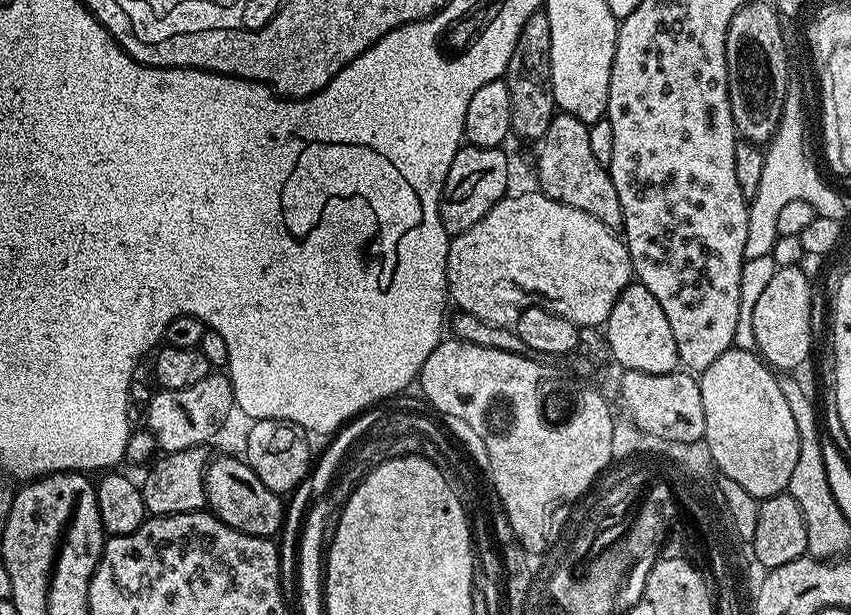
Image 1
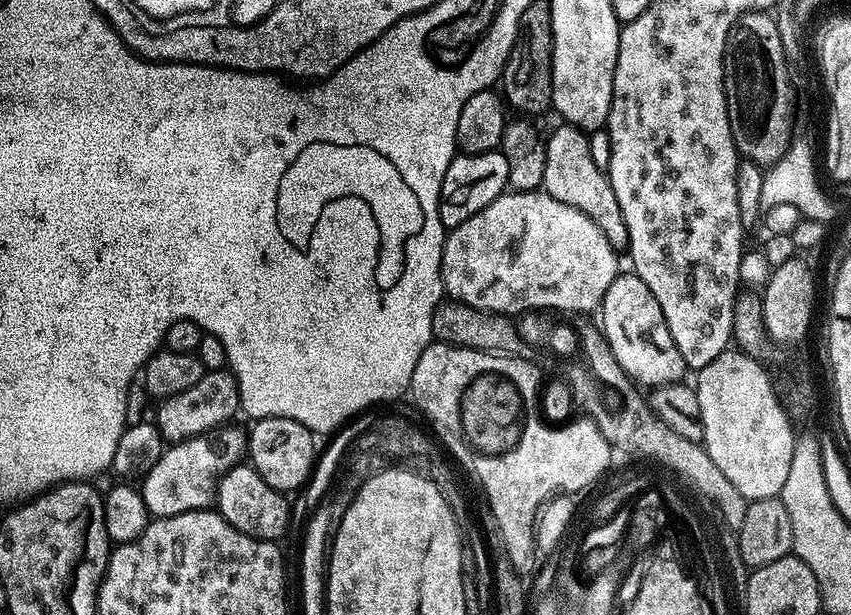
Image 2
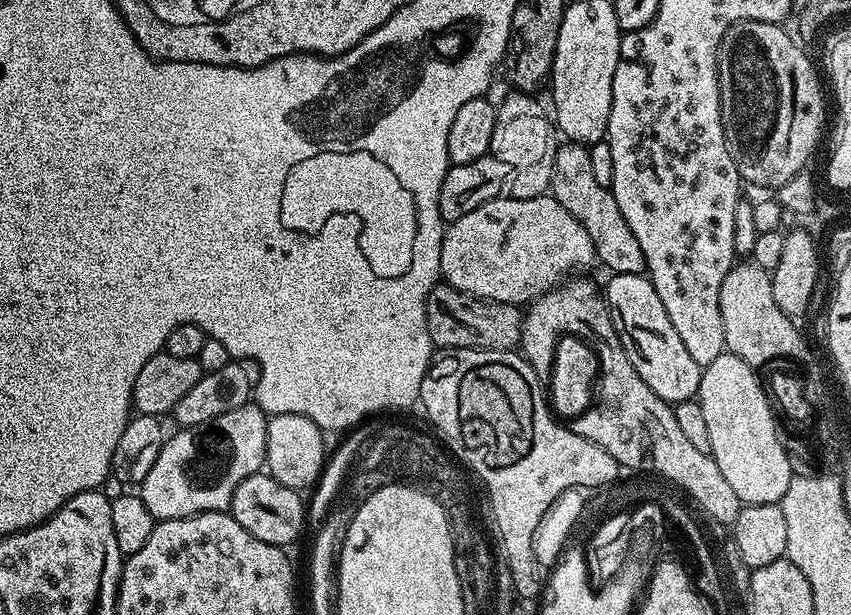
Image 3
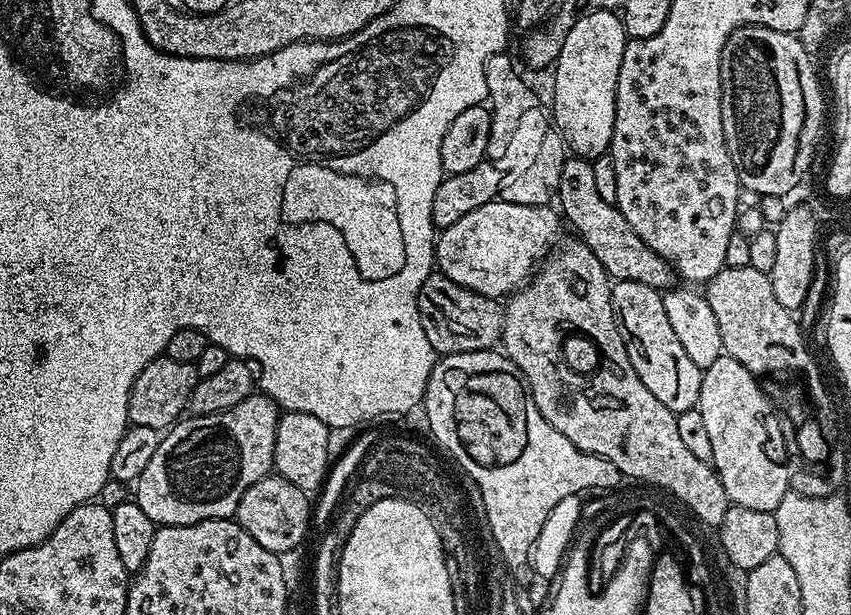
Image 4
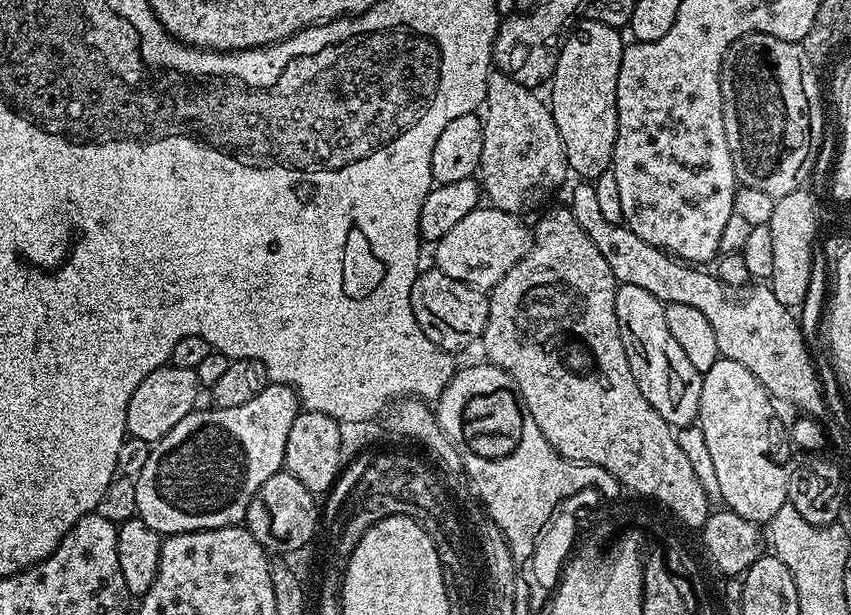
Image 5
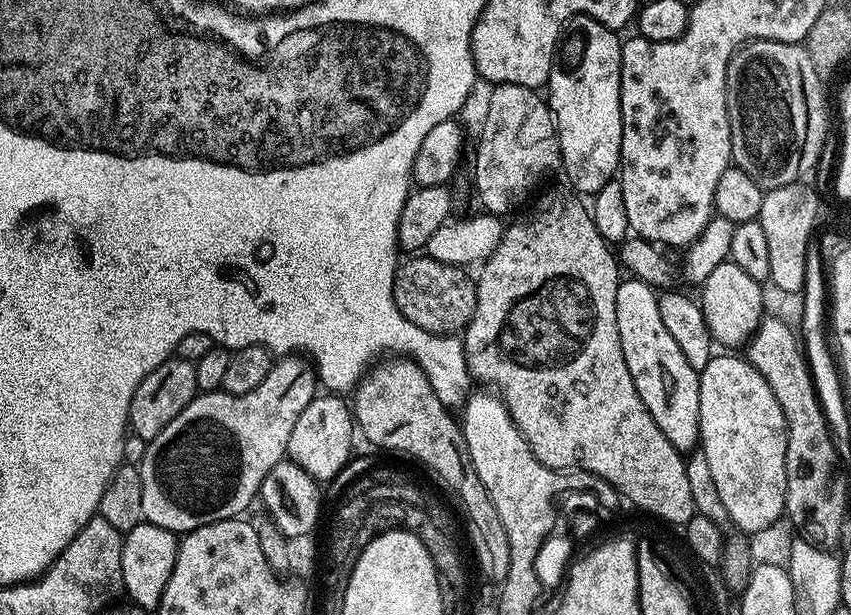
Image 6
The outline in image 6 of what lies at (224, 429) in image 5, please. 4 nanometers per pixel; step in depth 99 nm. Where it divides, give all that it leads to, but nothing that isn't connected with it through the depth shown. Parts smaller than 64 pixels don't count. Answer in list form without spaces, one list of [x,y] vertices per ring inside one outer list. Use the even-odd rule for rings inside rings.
[[[288,354],[281,360],[284,360],[281,364],[280,361],[273,363],[270,374],[266,374],[266,382],[262,382],[262,386],[258,386],[246,394],[235,396],[229,392],[217,390],[214,392],[200,392],[193,396],[192,401],[164,427],[162,434],[158,434],[156,439],[151,441],[151,450],[146,452],[143,463],[139,465],[142,480],[143,519],[147,523],[157,524],[177,534],[187,534],[207,524],[231,520],[239,517],[241,514],[247,513],[244,511],[251,506],[252,499],[254,501],[257,499],[260,485],[263,484],[266,474],[275,464],[279,464],[281,460],[285,459],[288,443],[290,442],[290,434],[294,434],[294,424],[298,422],[302,410],[306,410],[306,406],[310,406],[310,402],[316,399],[318,395],[316,365],[312,363],[311,359],[305,358],[300,354]]]

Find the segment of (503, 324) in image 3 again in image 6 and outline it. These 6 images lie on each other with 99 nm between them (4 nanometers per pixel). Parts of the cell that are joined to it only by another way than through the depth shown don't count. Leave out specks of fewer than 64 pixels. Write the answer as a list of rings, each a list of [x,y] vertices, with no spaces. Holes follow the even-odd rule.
[[[428,254],[414,256],[397,269],[395,302],[405,320],[436,335],[463,331],[477,308],[476,280],[465,267],[438,262]]]

